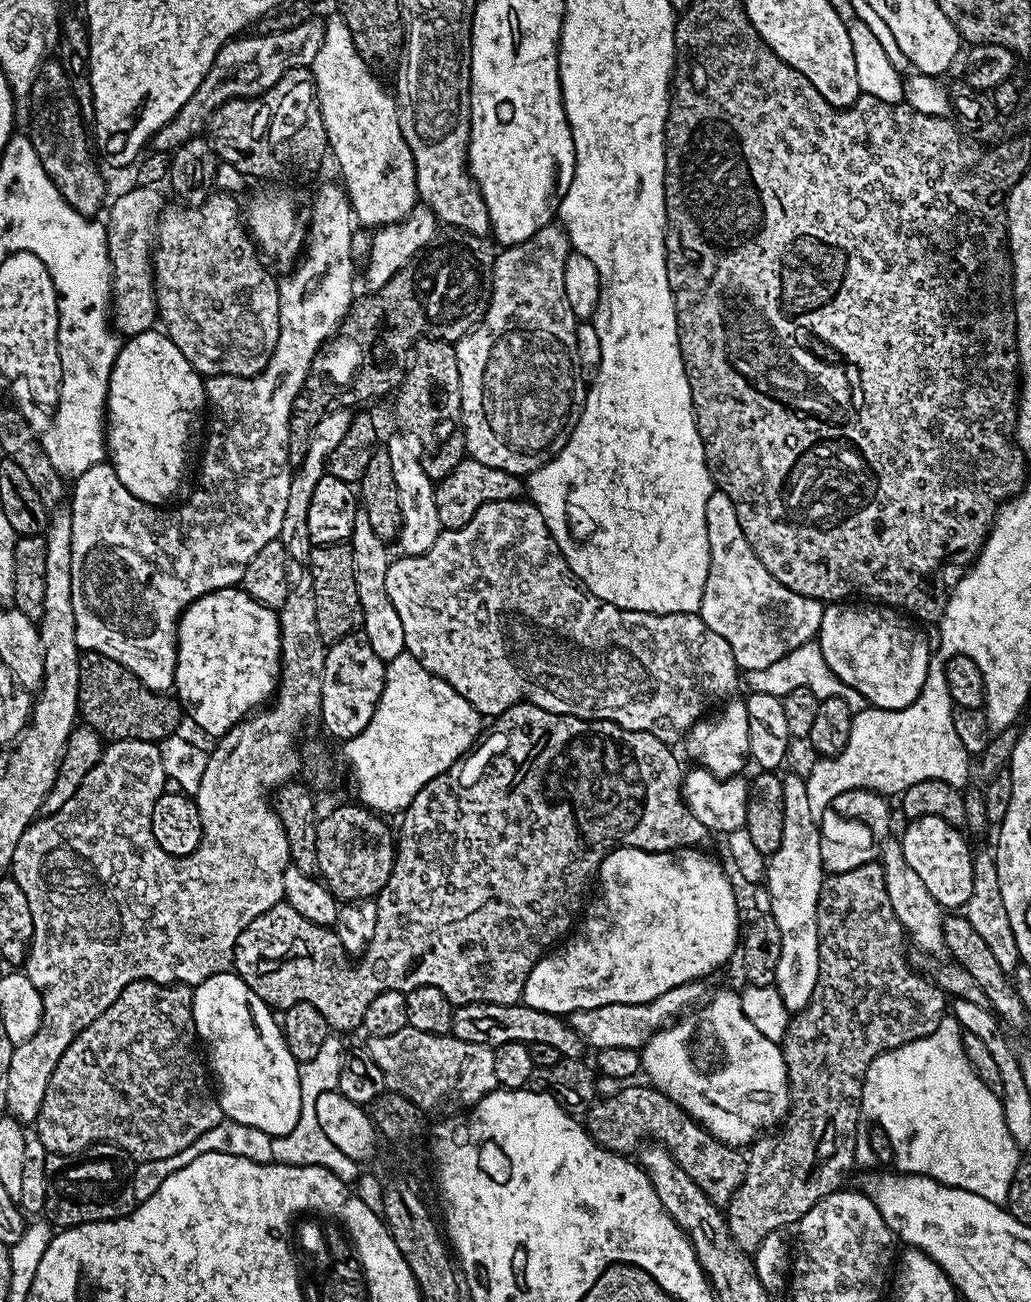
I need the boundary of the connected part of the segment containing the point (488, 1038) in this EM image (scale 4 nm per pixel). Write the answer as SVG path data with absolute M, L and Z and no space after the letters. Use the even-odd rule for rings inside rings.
M474 1002L453 1007L451 1035L457 1036L462 1042L474 1042L478 1046L486 1046L493 1050L506 1042L522 1042L526 1045L543 1042L550 1046L558 1046L560 1055L565 1060L584 1060L586 1056L584 1039L567 1024L565 1017L534 1010L534 1006L526 1006L522 1002Z

